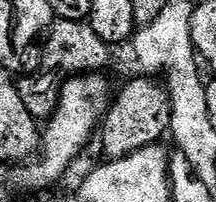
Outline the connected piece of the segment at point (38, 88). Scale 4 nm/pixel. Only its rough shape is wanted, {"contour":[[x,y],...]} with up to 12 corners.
{"contour":[[58,19],[47,71],[17,80],[24,109],[49,121],[68,77],[105,72],[112,51],[86,21]]}

